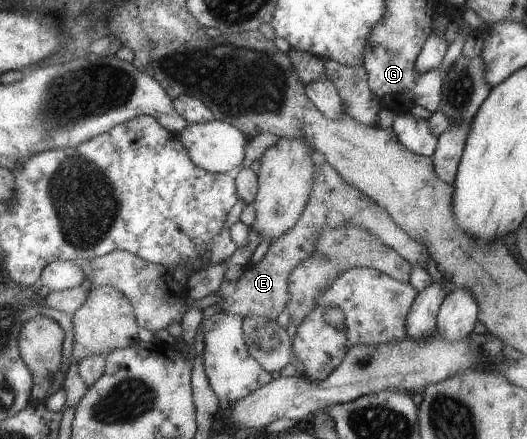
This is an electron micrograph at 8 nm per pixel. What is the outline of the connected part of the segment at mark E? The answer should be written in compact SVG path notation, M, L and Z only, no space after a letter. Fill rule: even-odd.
M324 162L320 165L315 165L313 189L310 192L310 198L306 202L305 208L302 210L297 222L293 228L286 230L282 236L274 238L263 257L256 263L248 264L243 267L242 274L235 281L223 280L221 288L213 293L219 296L216 305L219 306L223 313L230 315L239 315L245 317L263 317L275 321L277 315L285 310L287 302L290 300L289 276L294 266L302 264L305 257L309 257L314 253L314 248L317 246L318 238L321 237L323 229L334 229L335 227L344 227L347 225L357 225L370 231L375 238L378 238L385 246L391 247L394 251L398 251L400 255L411 265L425 266L427 261L430 261L430 254L426 246L408 235L406 231L402 231L393 219L386 213L383 207L370 199L363 191L347 183L329 163Z

